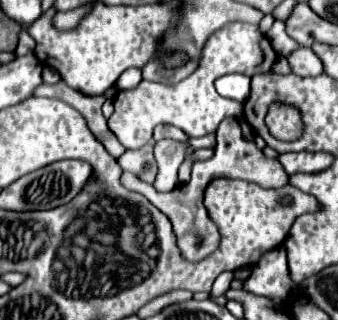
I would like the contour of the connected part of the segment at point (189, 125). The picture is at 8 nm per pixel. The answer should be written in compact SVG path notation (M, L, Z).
M240 21L228 23L212 33L212 37L204 43L196 71L178 83L178 91L171 91L171 85L165 87L168 83L154 83L144 79L132 91L118 91L114 97L114 113L108 119L108 127L126 149L140 149L146 145L152 139L154 127L162 123L182 129L188 137L214 133L222 119L237 117L243 112L243 104L228 101L216 93L215 80L226 73L244 73L248 77L258 73L274 73L274 63L276 51L270 47L258 25Z

